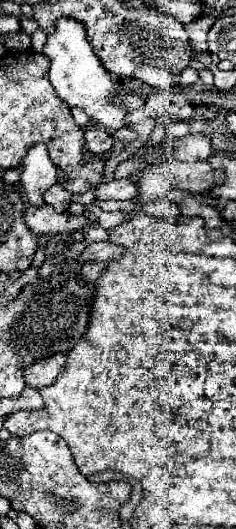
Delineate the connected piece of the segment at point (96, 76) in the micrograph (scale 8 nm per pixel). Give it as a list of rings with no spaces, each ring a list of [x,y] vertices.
[[[60,18],[60,22],[56,22],[56,32],[48,36],[42,52],[52,60],[50,82],[56,94],[70,108],[82,108],[90,118],[94,118],[108,130],[120,130],[130,126],[130,122],[126,120],[130,110],[116,102],[118,84],[114,82],[114,76],[104,70],[100,58],[92,52],[92,46],[88,44],[84,34],[84,26],[80,26],[76,20]]]

